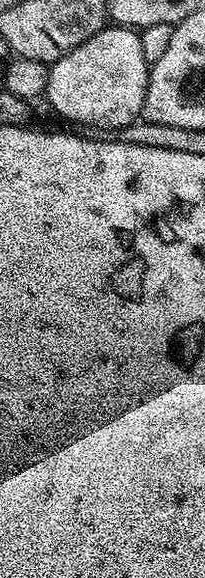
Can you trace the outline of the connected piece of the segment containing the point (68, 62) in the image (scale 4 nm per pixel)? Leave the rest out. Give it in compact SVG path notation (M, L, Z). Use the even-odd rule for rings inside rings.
M110 24L52 63L44 98L60 117L79 122L79 127L124 128L139 121L149 79L139 31Z

